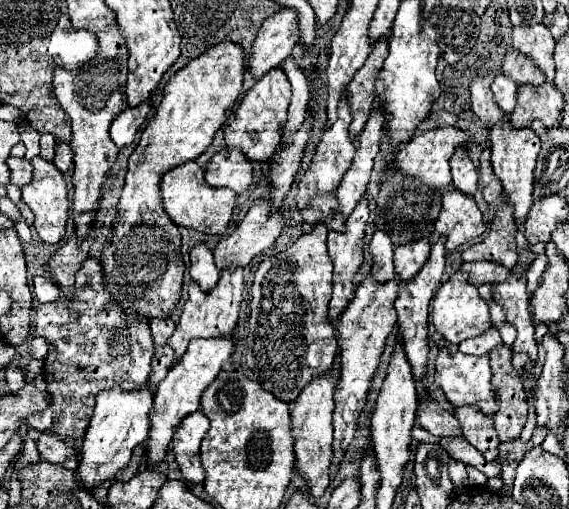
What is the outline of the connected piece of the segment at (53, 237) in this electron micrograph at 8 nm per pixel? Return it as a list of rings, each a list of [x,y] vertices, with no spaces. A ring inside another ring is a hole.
[[[35,157],[31,159],[33,165],[33,181],[23,187],[23,201],[27,203],[27,207],[33,211],[35,215],[35,229],[39,233],[39,237],[49,243],[49,245],[57,245],[63,235],[65,235],[65,225],[67,225],[67,213],[70,210],[70,202],[68,197],[67,185],[65,185],[65,177],[63,173],[49,161]]]

